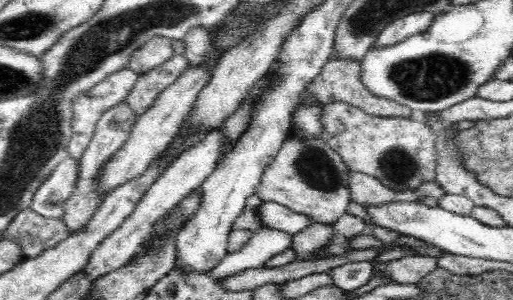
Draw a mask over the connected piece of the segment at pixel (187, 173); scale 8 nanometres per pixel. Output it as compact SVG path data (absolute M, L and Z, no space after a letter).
M216 128L209 131L205 135L205 139L201 139L197 143L197 147L191 147L189 151L185 151L180 155L167 169L162 173L147 189L145 195L134 212L128 216L127 219L113 231L109 237L105 237L97 250L91 255L88 265L83 269L85 274L93 281L96 277L104 276L111 271L117 271L119 267L125 267L131 258L135 257L142 251L143 245L149 239L153 225L165 215L169 213L175 205L179 204L183 199L186 199L192 192L201 188L201 185L212 175L213 171L218 167L222 156L224 155L224 130Z

